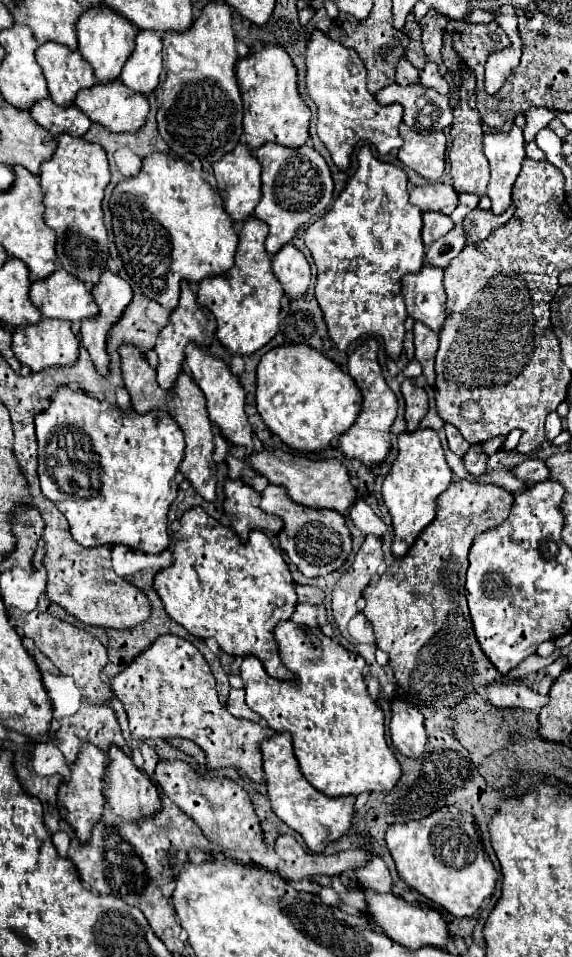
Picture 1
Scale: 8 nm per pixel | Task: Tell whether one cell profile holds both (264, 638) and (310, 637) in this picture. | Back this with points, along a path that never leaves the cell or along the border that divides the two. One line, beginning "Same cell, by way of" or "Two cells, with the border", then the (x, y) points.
Two cells, with the border (294, 677), (288, 668), (284, 666), (280, 658), (278, 643), (274, 636), (274, 630), (280, 622), (292, 619)

